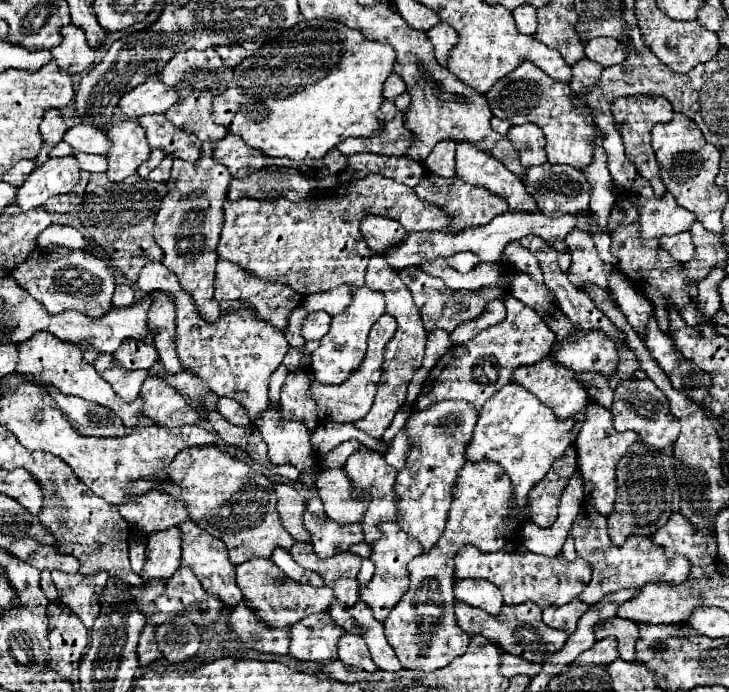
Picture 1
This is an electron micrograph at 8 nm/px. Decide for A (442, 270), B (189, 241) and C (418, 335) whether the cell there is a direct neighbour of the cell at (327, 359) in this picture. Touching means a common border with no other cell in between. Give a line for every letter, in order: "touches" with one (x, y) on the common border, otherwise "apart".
A: apart
B: apart
C: touches (379, 292)

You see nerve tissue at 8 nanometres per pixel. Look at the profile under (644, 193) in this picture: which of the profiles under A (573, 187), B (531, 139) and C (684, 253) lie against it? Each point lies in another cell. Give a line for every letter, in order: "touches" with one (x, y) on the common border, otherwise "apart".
A: apart
B: apart
C: touches (673, 234)

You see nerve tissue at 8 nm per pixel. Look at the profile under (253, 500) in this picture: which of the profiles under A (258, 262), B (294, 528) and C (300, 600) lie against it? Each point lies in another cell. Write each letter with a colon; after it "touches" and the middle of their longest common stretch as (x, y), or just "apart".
A: apart
B: touches (278, 516)
C: touches (252, 559)

